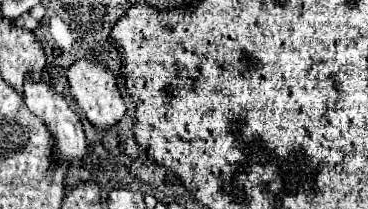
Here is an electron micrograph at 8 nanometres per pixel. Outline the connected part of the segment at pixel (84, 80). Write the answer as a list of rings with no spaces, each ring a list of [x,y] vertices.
[[[82,57],[76,59],[68,71],[66,71],[68,83],[70,83],[70,91],[76,99],[76,103],[82,107],[84,115],[90,119],[90,123],[96,129],[108,129],[112,127],[116,121],[120,121],[126,113],[126,105],[120,97],[118,85],[116,85],[116,77],[106,69],[106,65],[98,59],[90,59],[90,57]]]

